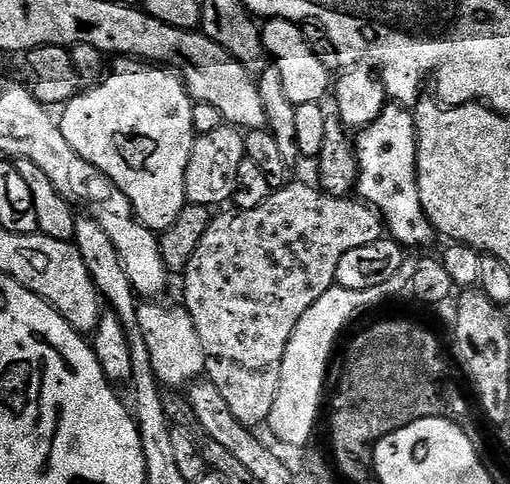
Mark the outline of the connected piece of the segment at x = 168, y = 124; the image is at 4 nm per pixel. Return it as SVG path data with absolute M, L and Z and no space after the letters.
M121 58L112 63L112 72L101 81L82 89L66 102L59 114L59 125L67 144L75 148L83 160L95 164L131 200L137 219L154 232L171 228L185 201L185 169L191 160L194 101L185 91L185 84L176 73L132 58Z

